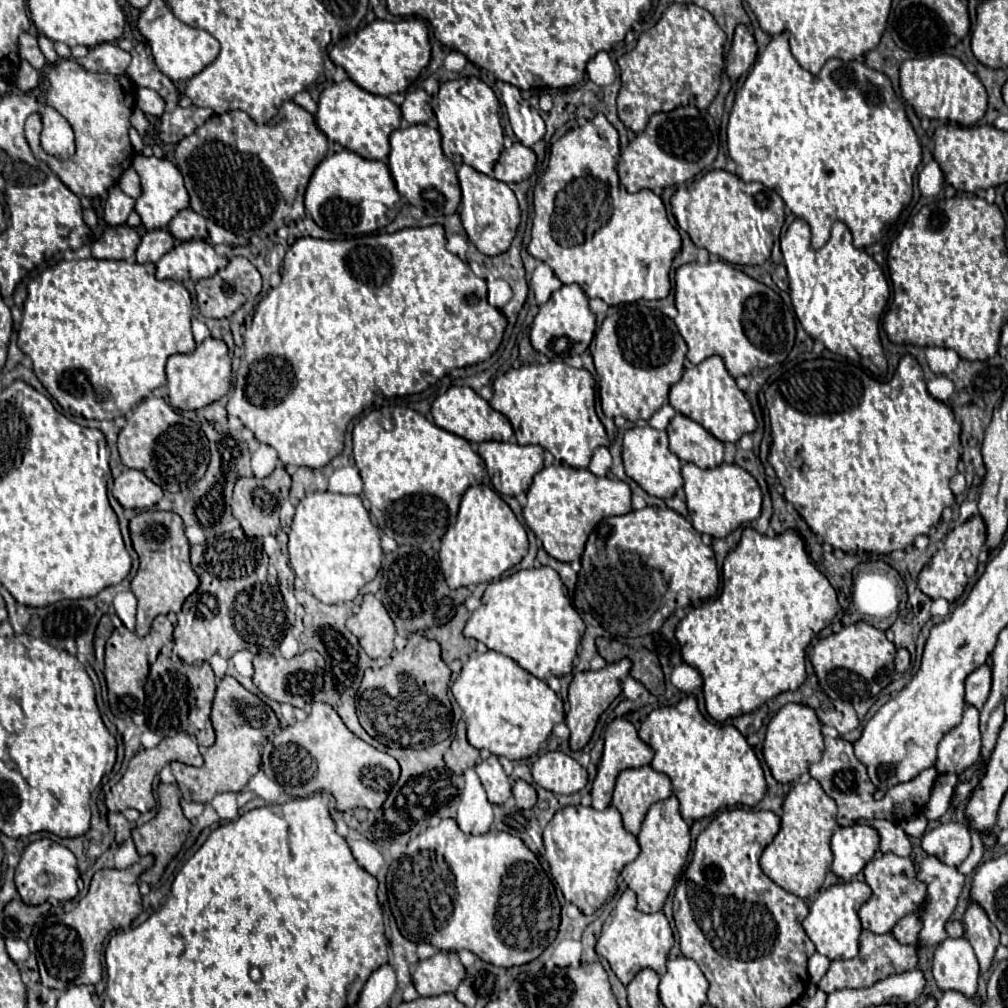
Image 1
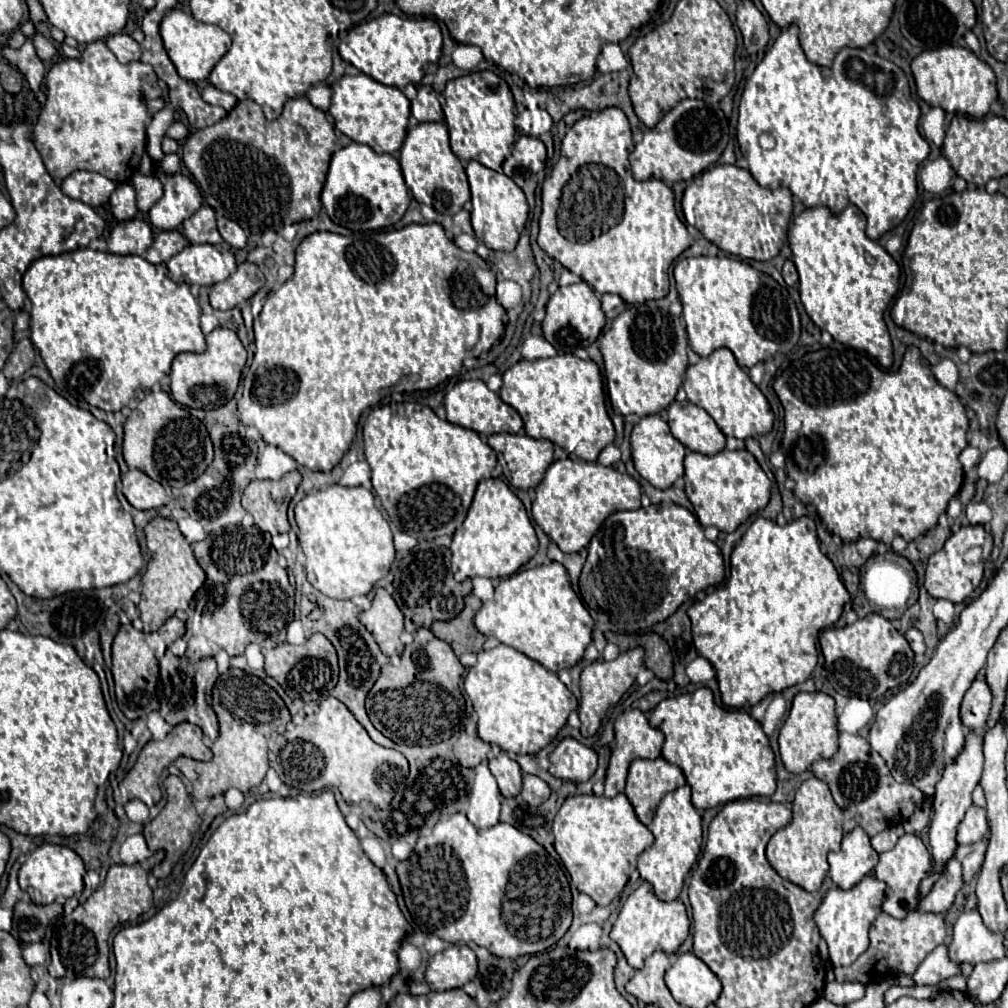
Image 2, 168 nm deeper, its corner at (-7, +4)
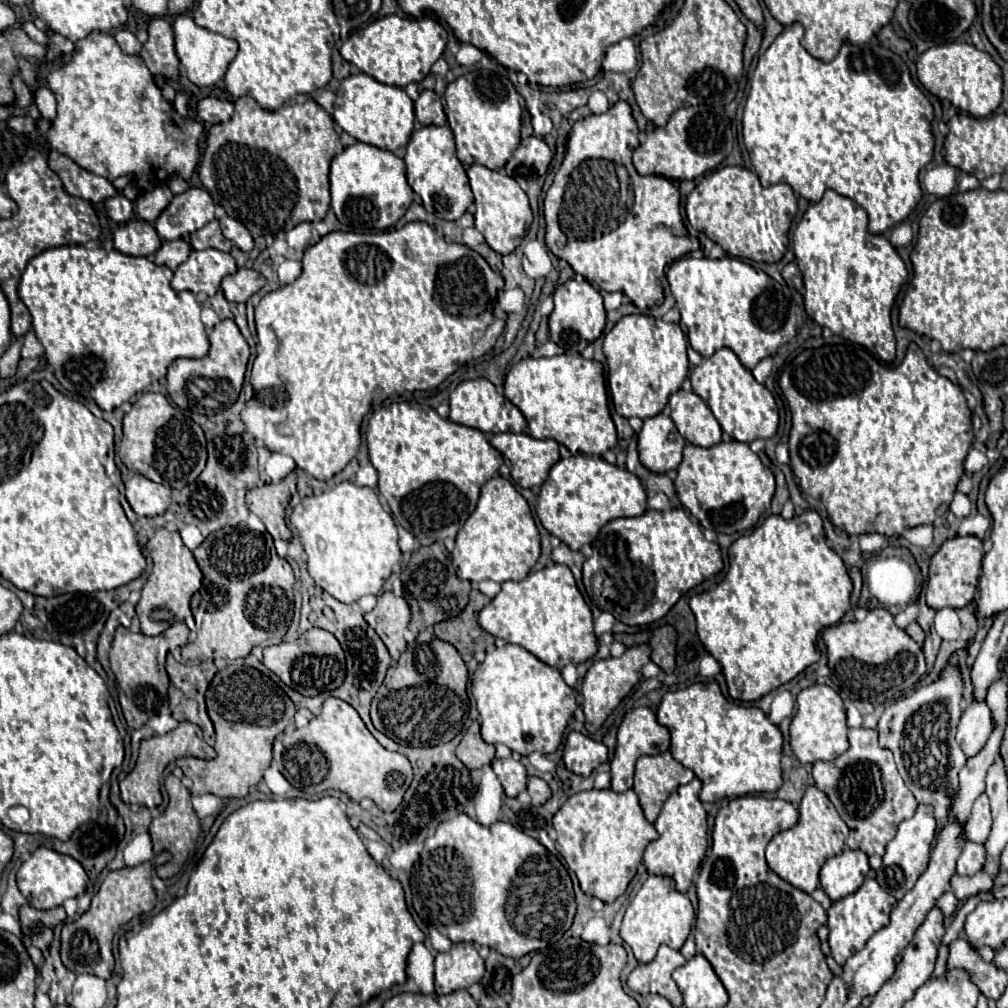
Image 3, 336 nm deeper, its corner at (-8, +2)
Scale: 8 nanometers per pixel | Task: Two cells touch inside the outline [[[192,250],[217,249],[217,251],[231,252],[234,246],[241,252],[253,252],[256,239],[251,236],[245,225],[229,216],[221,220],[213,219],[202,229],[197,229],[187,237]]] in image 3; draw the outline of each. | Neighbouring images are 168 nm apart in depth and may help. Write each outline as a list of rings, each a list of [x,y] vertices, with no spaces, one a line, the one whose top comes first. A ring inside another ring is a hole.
[[[229,216],[223,217],[219,223],[225,239],[233,242],[234,246],[239,247],[241,252],[254,251],[256,245],[253,246],[253,243],[256,243],[256,239],[251,236],[251,232],[247,230],[245,225]]]
[[[213,219],[202,229],[197,229],[187,237],[191,244],[192,250],[217,249],[217,251],[231,252],[234,247],[233,242],[225,239],[222,235],[220,223],[217,219]]]

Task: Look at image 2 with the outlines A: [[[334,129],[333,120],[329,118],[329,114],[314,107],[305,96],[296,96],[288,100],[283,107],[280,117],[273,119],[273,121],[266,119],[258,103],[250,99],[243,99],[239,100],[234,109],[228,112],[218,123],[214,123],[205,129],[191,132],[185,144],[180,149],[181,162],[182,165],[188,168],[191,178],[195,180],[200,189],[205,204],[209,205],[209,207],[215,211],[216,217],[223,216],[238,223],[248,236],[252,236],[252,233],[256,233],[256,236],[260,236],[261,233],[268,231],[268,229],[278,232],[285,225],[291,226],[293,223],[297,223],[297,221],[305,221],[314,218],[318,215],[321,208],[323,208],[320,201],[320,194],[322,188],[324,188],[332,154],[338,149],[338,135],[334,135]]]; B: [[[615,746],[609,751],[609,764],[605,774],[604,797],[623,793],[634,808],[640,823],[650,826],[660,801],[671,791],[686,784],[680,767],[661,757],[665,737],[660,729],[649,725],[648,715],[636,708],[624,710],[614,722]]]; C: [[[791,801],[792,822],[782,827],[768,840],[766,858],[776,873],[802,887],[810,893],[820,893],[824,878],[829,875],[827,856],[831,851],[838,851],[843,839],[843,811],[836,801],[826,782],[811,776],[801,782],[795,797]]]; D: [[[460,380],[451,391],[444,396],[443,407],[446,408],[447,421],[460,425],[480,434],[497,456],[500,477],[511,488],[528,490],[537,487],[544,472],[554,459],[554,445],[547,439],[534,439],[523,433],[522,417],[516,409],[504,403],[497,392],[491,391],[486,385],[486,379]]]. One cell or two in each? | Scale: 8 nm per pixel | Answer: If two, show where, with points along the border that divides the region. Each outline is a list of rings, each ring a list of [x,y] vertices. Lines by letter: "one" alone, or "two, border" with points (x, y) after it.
A: one
B: two, border (660, 756), (651, 759), (636, 758), (628, 767), (623, 792)
C: one
D: two, border (522, 433), (497, 432), (490, 434), (486, 439)

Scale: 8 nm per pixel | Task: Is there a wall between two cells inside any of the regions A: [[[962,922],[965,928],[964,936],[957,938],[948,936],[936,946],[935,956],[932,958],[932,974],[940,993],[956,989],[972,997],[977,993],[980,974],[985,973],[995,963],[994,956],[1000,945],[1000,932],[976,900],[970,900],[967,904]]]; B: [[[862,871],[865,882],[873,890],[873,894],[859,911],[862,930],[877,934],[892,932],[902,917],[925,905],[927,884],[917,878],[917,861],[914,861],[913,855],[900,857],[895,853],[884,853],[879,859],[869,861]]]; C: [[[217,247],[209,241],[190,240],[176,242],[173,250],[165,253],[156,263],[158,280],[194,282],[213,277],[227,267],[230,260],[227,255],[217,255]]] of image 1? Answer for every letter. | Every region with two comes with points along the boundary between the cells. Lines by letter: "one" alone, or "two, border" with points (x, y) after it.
A: two, border (964, 936), (972, 947), (979, 964), (980, 973)
B: one
C: one

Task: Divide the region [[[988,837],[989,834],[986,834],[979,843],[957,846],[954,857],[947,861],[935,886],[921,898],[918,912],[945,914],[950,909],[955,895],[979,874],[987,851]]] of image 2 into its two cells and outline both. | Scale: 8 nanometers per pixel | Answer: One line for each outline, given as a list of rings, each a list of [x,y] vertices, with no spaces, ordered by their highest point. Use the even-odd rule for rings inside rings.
[[[986,834],[979,843],[957,846],[953,858],[959,860],[964,885],[976,879],[979,874],[987,851],[988,837],[989,834]]]
[[[950,858],[940,878],[926,896],[921,898],[918,912],[945,914],[955,901],[955,895],[963,889],[963,875],[959,860]]]

